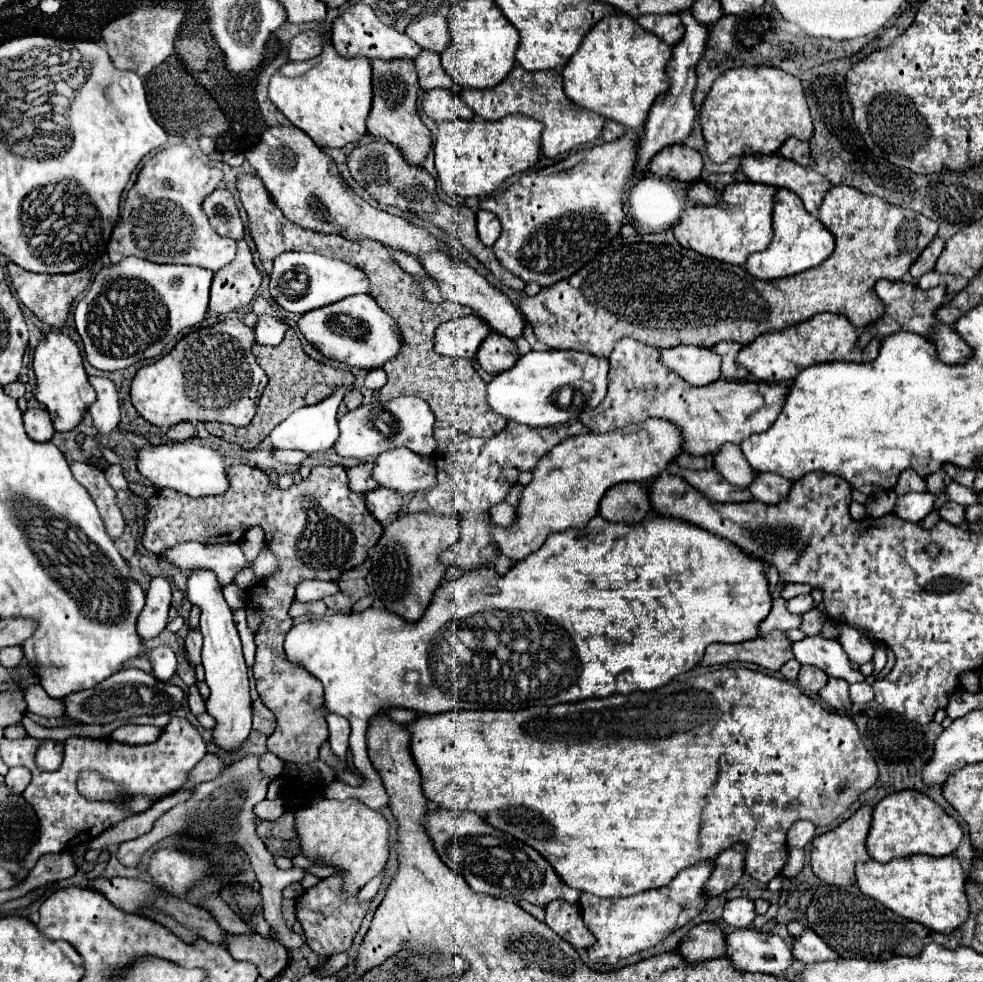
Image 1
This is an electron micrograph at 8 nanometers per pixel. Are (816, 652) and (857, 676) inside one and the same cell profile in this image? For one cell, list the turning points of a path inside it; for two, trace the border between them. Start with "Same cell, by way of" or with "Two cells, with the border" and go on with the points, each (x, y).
Same cell, by way of (843, 671)

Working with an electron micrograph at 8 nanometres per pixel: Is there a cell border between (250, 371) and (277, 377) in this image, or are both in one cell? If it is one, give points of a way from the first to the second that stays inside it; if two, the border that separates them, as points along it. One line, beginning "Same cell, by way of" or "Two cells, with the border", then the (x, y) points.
Two cells, with the border (256, 413), (260, 396), (262, 396), (264, 388), (266, 388), (268, 383), (266, 373), (260, 368), (252, 352), (253, 345), (256, 343)

